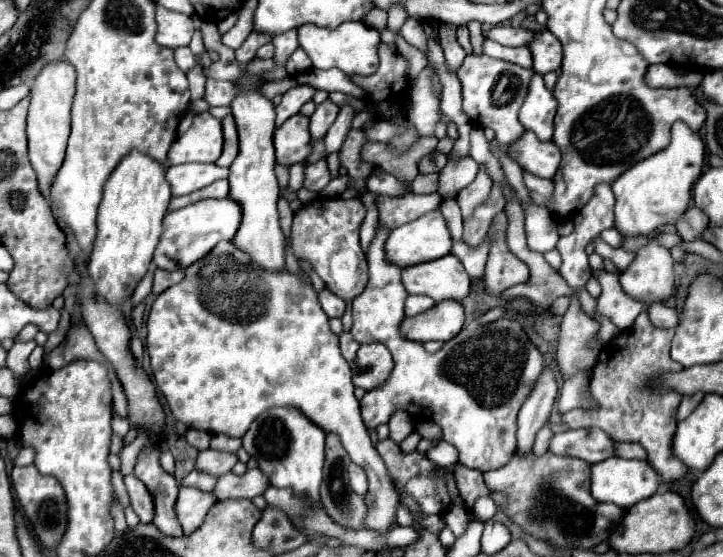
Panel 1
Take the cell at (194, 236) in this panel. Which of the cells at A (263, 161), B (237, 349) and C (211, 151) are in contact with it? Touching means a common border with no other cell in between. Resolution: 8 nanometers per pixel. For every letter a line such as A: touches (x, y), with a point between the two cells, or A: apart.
A: touches (240, 214)
B: touches (207, 253)
C: apart

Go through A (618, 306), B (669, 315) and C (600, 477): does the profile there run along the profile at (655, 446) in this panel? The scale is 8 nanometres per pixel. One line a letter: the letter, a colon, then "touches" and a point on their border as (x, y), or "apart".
A: touches (634, 320)
B: touches (654, 324)
C: touches (654, 469)

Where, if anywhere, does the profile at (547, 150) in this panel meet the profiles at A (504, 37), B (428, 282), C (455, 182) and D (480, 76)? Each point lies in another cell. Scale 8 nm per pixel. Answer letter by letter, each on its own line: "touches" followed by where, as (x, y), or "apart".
A: apart
B: apart
C: apart
D: touches (515, 141)

